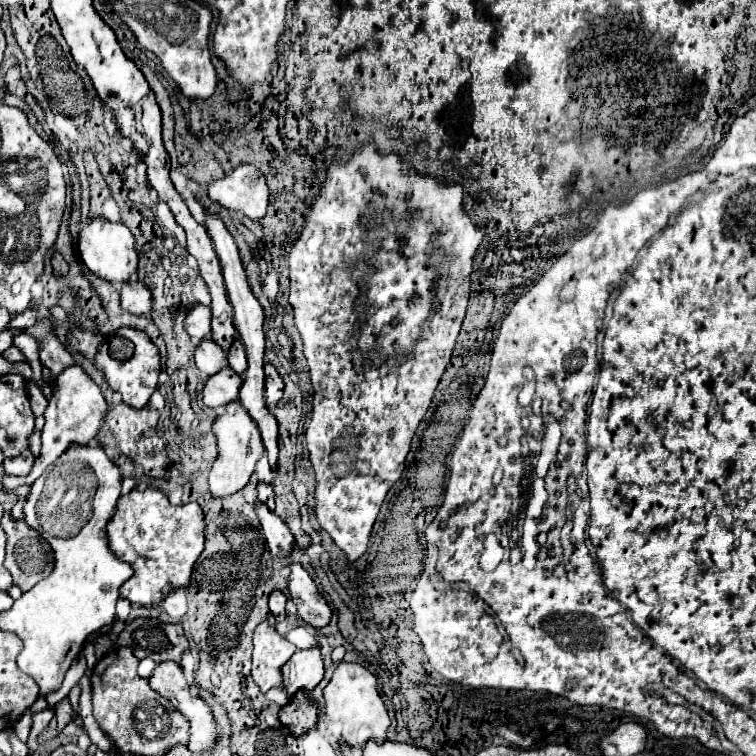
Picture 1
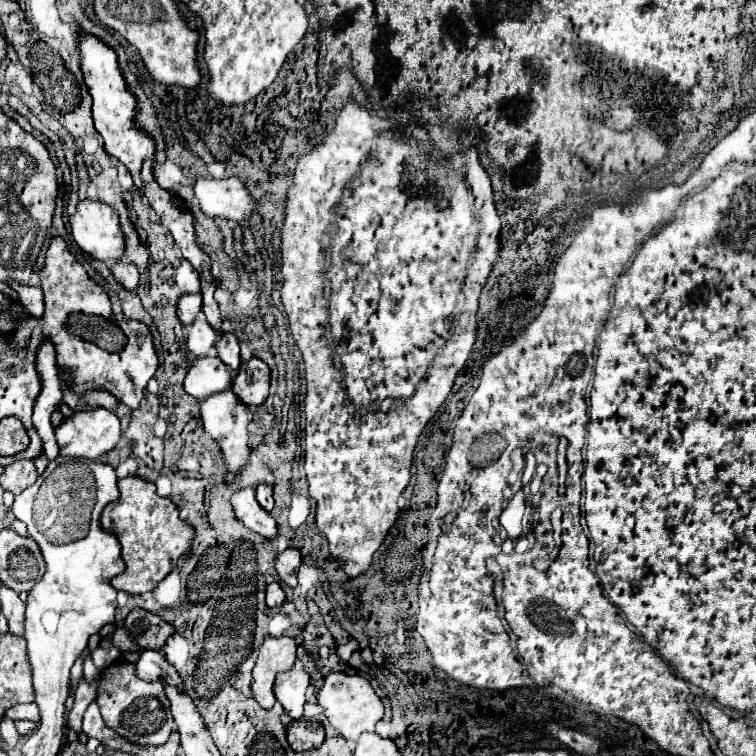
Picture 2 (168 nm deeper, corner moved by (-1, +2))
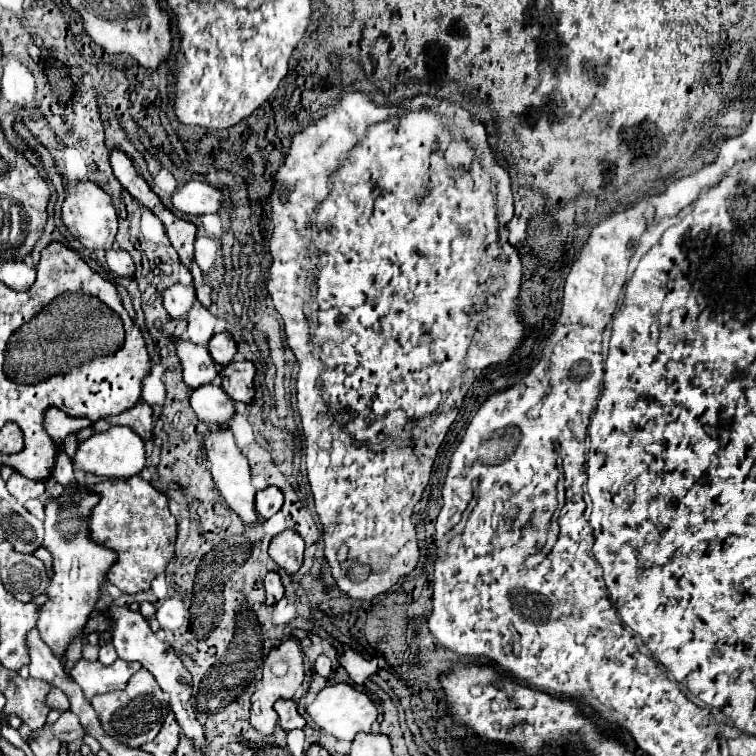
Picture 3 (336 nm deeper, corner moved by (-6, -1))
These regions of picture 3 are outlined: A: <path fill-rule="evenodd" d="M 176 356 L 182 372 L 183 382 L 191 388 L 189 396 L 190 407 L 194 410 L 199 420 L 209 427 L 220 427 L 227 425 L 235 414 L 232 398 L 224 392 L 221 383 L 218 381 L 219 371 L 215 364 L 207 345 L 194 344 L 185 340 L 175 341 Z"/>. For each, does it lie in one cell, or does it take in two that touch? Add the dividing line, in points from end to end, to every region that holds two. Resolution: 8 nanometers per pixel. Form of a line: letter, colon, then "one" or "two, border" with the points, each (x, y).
A: two, border (217, 380), (209, 381), (191, 389)

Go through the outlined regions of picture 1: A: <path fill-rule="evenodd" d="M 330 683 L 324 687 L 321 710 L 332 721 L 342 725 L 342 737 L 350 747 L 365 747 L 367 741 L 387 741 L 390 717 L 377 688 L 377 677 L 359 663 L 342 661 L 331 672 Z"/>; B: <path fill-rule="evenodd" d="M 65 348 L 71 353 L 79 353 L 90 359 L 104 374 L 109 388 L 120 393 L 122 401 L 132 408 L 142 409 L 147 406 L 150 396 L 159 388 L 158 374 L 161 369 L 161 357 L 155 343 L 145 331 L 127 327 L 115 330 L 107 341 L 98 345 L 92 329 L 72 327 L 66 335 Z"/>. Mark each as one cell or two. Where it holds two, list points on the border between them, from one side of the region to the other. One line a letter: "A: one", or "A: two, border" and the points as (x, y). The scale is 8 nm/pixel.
A: one
B: one

